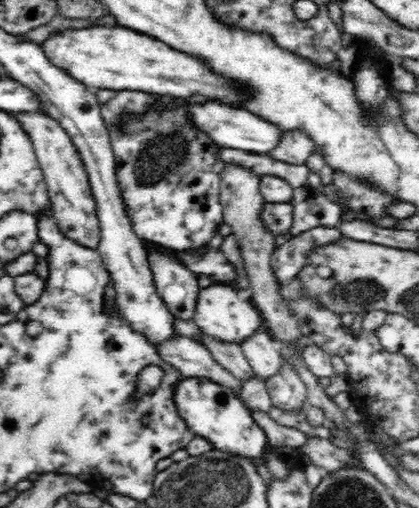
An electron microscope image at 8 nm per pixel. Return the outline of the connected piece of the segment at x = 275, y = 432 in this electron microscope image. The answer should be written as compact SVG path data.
M251 411L253 420L265 432L268 443L273 447L286 447L300 453L308 436L295 428L288 428L275 422L268 413Z

